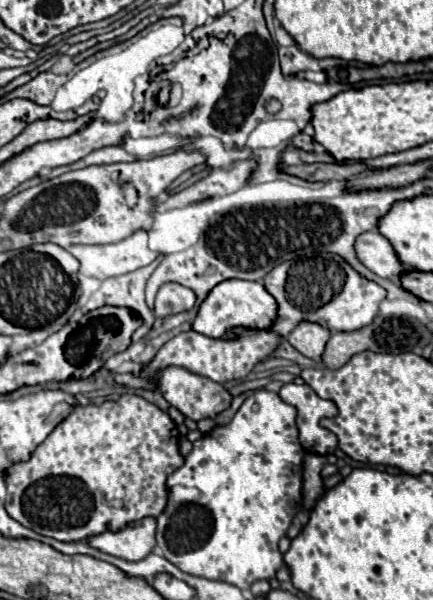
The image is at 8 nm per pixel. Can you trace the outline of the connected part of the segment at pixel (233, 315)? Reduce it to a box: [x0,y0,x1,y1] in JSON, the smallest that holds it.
[192,279,278,339]

